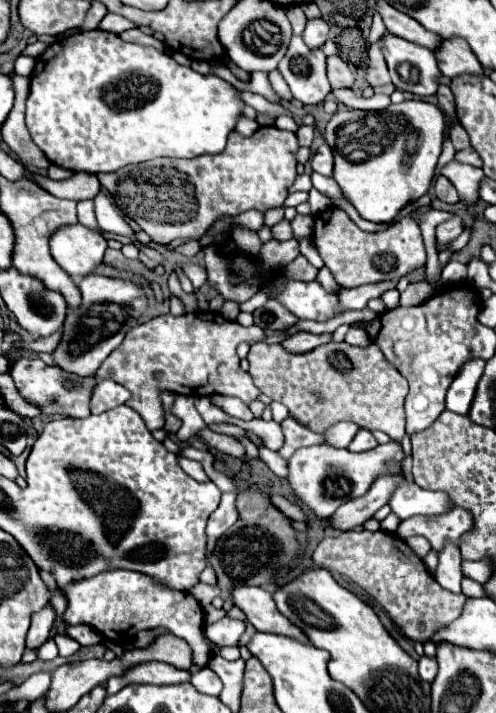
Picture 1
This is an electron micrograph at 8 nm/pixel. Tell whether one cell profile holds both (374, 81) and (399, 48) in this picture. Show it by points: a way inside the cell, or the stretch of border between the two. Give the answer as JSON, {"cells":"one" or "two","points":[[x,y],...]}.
{"cells":"two","points":[[384,38],[383,53],[388,65],[388,70],[392,79],[392,83]]}

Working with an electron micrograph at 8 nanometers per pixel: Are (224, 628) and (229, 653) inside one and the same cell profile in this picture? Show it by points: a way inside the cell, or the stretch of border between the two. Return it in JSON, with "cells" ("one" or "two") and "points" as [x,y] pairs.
{"cells":"two","points":[[205,629],[208,638],[217,646],[220,646],[221,648],[226,646],[237,646]]}

